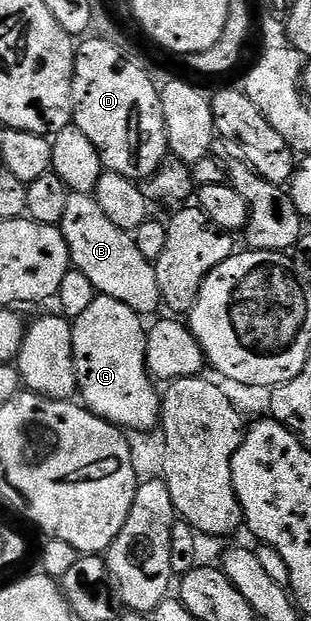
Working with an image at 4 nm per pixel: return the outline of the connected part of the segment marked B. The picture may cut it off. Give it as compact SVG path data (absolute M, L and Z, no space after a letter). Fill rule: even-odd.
M70 192L67 210L59 225L69 247L69 258L74 269L87 276L97 294L110 296L123 306L131 306L138 314L153 312L162 307L159 278L154 261L143 258L139 246L130 233L124 232L99 206L96 195Z

